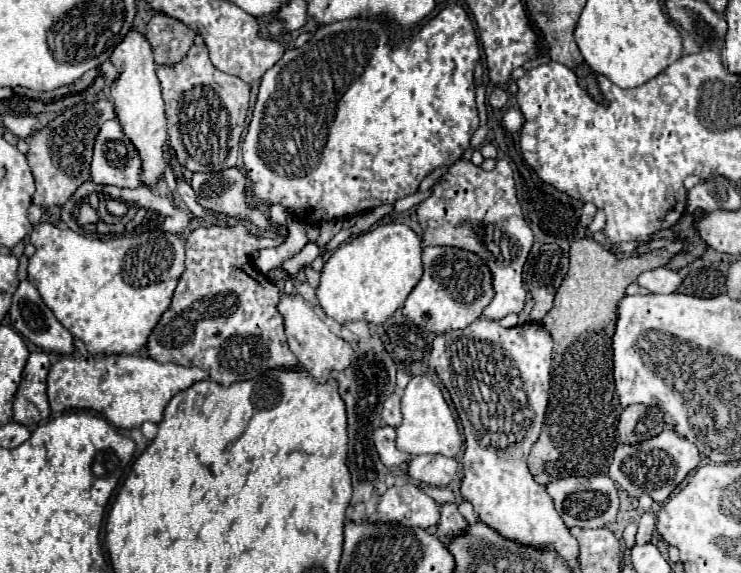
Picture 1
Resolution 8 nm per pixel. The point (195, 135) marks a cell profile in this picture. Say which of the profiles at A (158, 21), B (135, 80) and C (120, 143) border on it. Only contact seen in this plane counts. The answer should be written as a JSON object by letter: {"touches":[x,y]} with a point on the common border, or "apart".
{"A":{"touches":[181,60]},"B":{"touches":[163,104]},"C":"apart"}

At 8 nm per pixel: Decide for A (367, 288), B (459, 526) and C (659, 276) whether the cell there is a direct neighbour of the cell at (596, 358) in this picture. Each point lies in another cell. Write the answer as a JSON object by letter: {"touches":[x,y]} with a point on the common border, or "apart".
{"A":"apart","B":"apart","C":{"touches":[649,270]}}

